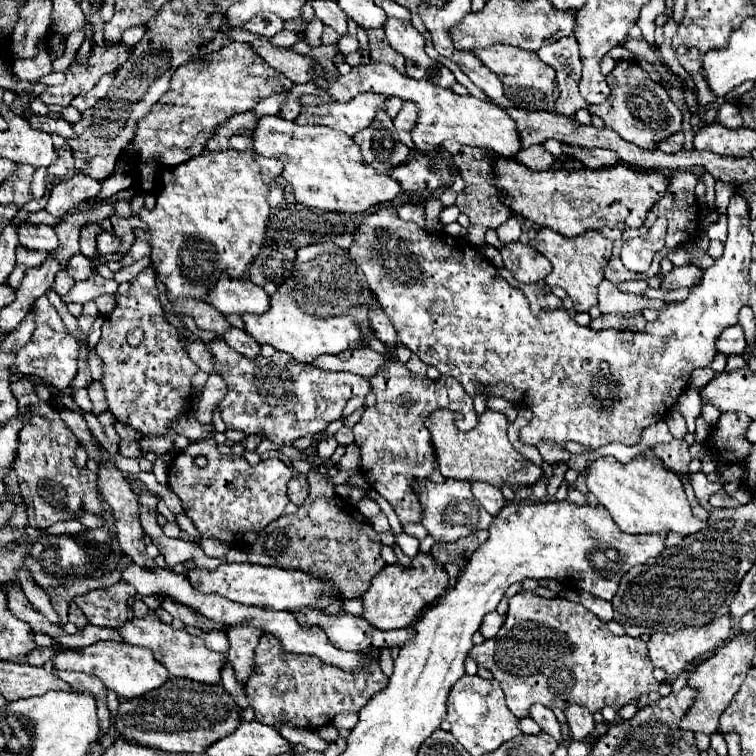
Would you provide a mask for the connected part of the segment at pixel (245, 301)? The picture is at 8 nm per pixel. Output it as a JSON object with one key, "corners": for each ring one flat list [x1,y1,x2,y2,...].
{"corners":[[228,274,220,276,214,288,208,290,206,302,214,306,220,314,262,314,268,310,268,294,252,284,248,278,232,278]]}

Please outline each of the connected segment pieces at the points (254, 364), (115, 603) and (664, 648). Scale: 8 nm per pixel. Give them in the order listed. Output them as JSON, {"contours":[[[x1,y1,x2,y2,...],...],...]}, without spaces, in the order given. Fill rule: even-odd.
{"contours":[[[210,340,208,352,214,360,214,372,226,382,226,398,220,402,220,416,230,430,242,430,246,436,256,434,274,444,290,446,296,438,322,432,332,420,342,418,346,402,354,396,366,396,370,382,350,372,318,370,300,364,284,352,276,352,270,362,264,356,246,358,232,350,224,340]],[[108,586,90,590,88,594,76,596,74,602,82,612,86,614,90,624,96,626,108,626,108,628,120,628,128,620,128,598,134,596,132,586]],[[720,616,718,620,714,620,712,624,704,626,704,628,682,628,674,634,654,634,652,640,648,642,648,650,650,650,650,658,654,662,654,666,662,668,668,678,676,678,686,666,690,666,692,662,696,662,702,654,706,652,714,652,720,648,720,644,730,640,730,630,732,630,732,620,730,616]]]}

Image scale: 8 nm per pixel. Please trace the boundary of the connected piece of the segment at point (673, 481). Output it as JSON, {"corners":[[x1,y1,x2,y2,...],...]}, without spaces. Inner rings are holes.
{"corners":[[638,454,628,464,622,464,616,458,606,456,592,462,586,470,588,470,586,478,588,490,598,498,598,502,610,512,614,522,626,534,668,530,688,536,700,532,706,526,704,522,694,518,680,476,664,468,656,458]]}

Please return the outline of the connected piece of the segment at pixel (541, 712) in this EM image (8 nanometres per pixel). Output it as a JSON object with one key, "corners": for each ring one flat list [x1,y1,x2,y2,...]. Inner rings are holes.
{"corners":[[534,704,532,706,532,712,528,712,528,716,532,716,532,720,544,730,548,732,550,736,556,738,556,742,562,740,562,734,560,734,560,724,554,716,554,712,550,708,544,708,542,704]]}

